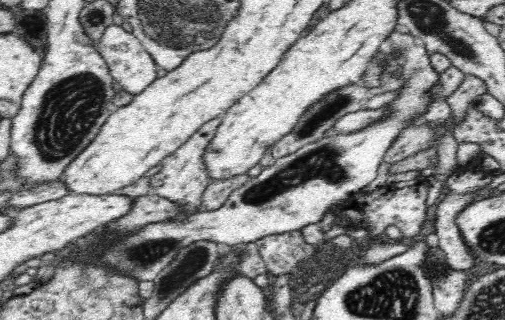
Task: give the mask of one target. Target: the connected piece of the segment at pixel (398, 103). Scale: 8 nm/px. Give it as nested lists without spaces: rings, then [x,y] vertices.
[[[392,31],[388,38],[393,42],[393,52],[399,54],[398,60],[401,61],[401,68],[403,68],[401,78],[408,78],[407,84],[401,88],[400,96],[389,104],[389,108],[391,108],[389,117],[376,121],[374,124],[368,125],[368,128],[360,129],[358,132],[322,137],[316,142],[302,146],[294,154],[284,156],[284,158],[276,160],[274,165],[265,167],[258,177],[249,178],[230,194],[228,200],[218,210],[198,211],[181,221],[170,220],[147,224],[141,231],[129,234],[121,241],[114,241],[113,245],[101,254],[99,262],[113,266],[118,272],[129,274],[138,280],[153,281],[157,274],[172,262],[178,251],[184,246],[188,246],[190,242],[211,240],[212,242],[220,242],[220,244],[228,244],[228,246],[236,246],[236,244],[256,242],[270,235],[300,231],[305,226],[320,222],[332,205],[341,203],[351,194],[356,194],[368,186],[376,178],[383,157],[387,154],[386,150],[390,148],[394,138],[400,134],[400,130],[403,130],[414,116],[418,116],[426,110],[428,90],[440,78],[440,75],[432,69],[428,52],[420,39],[410,34],[400,35],[396,31]]]

